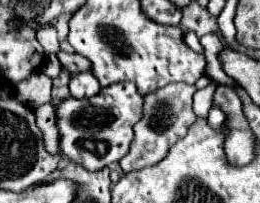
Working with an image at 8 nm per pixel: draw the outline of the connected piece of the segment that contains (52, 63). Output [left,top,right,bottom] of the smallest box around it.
[43,55,63,79]

